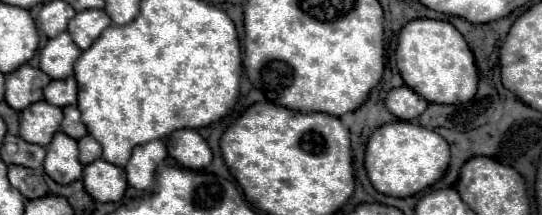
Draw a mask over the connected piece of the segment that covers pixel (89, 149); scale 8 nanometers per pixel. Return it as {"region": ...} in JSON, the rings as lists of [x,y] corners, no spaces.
{"region":[[[85,135],[77,143],[79,143],[79,161],[83,165],[101,157],[101,147],[99,147],[99,143],[95,143],[95,139],[91,139],[91,135]]]}

